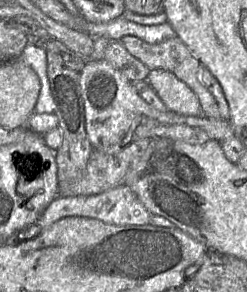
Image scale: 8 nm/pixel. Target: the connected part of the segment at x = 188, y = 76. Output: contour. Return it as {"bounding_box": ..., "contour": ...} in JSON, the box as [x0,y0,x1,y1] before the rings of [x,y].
{"bounding_box":[120,36,222,119],"contour":[[[124,36],[122,39],[120,39],[120,41],[131,55],[139,59],[150,70],[163,69],[169,71],[181,81],[186,83],[197,95],[203,113],[206,115],[206,117],[222,119],[220,117],[219,108],[214,96],[208,91],[200,80],[202,64],[178,36],[158,44],[149,44],[134,36]]]}

